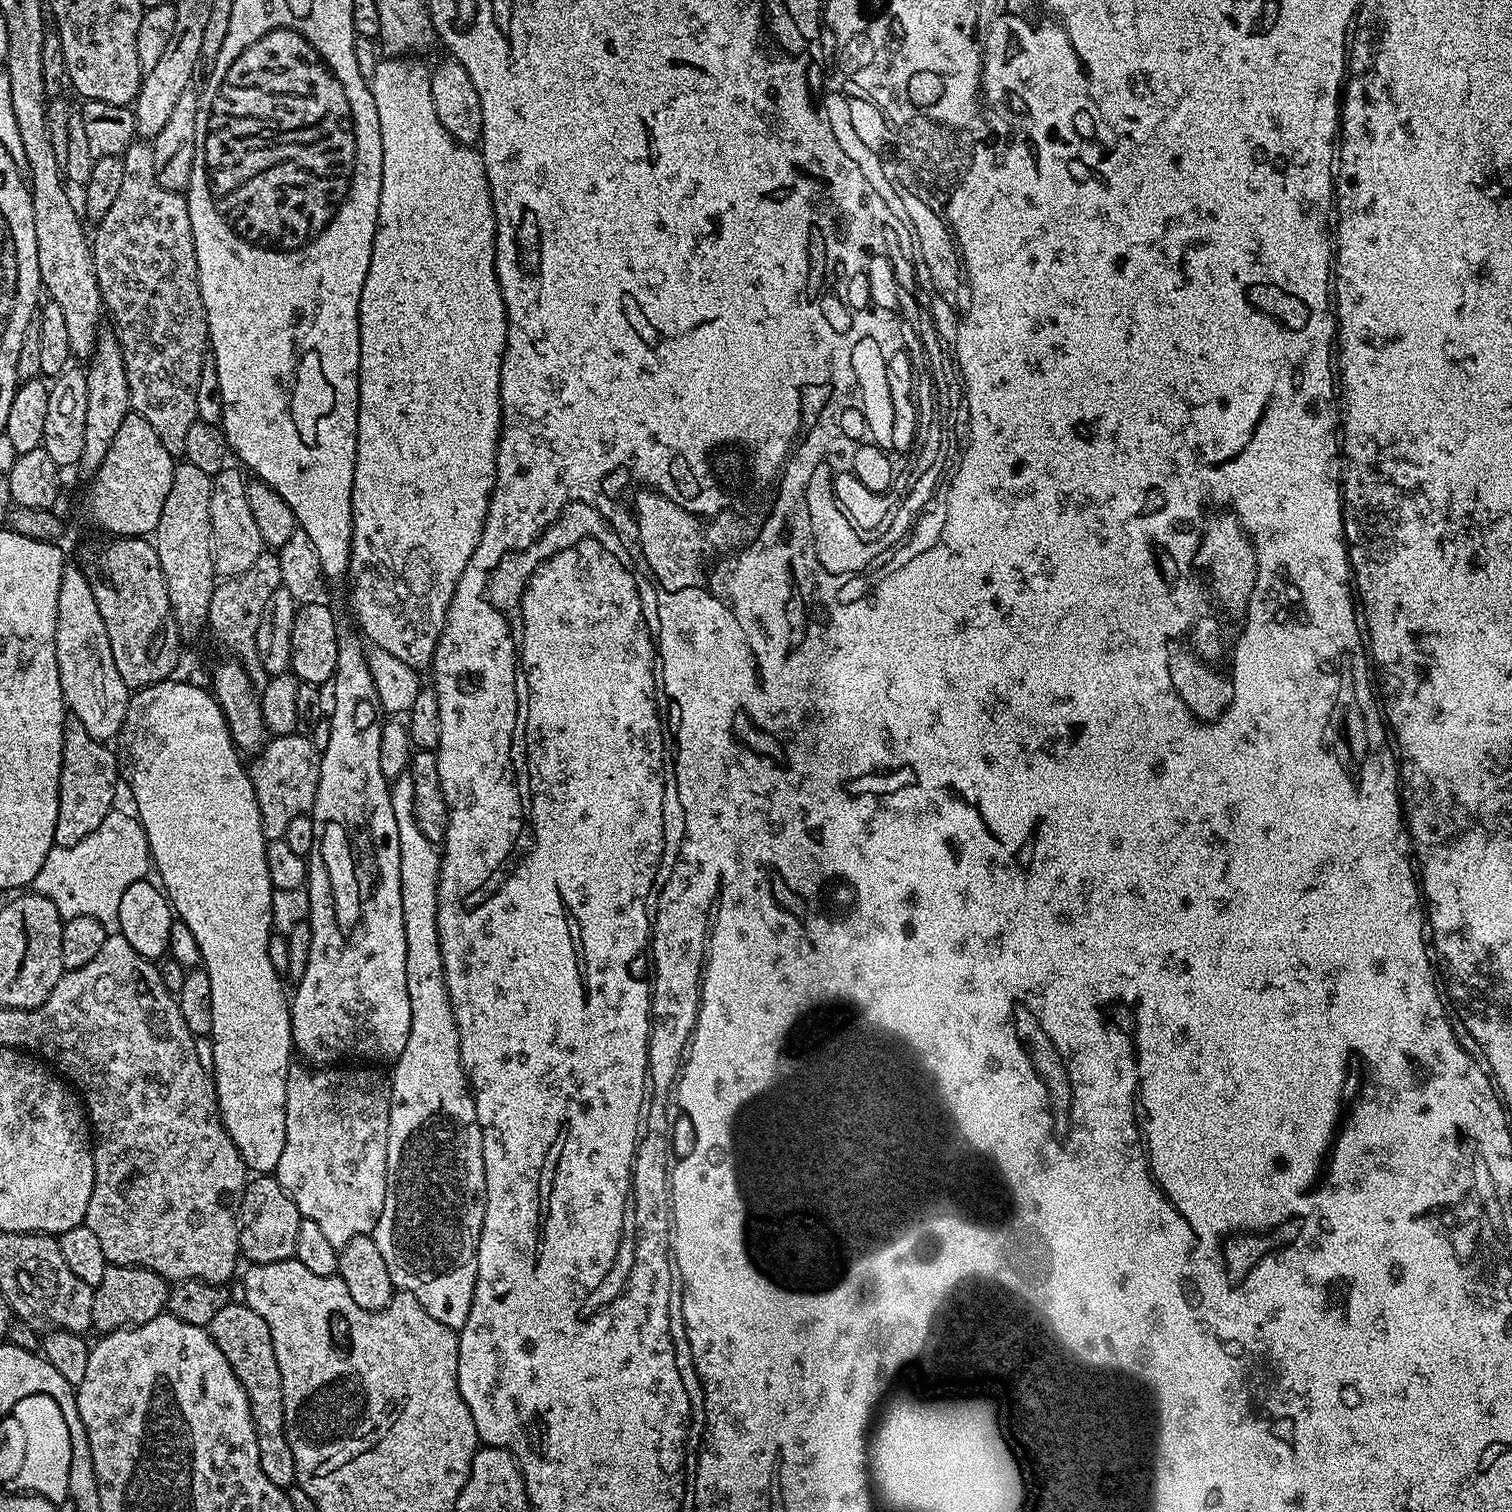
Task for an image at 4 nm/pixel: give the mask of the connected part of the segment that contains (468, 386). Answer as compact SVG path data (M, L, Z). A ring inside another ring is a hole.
M408 54L381 58L374 74L370 77L374 106L378 106L378 126L382 134L382 198L378 202L378 226L372 243L370 270L366 274L366 282L362 286L362 294L360 295L360 401L358 402L356 469L354 470L354 486L352 487L352 557L347 575L347 579L352 580L352 608L356 611L357 618L360 619L361 630L359 629L359 631L365 637L368 635L375 647L386 650L386 654L394 654L394 658L406 662L406 666L410 666L413 670L427 669L431 665L438 646L440 631L444 629L448 607L454 598L454 590L458 586L458 578L462 578L462 570L466 570L466 562L470 562L470 554L474 554L474 550L482 538L490 498L496 485L496 451L500 441L500 363L504 357L504 351L508 348L508 315L506 314L500 283L496 277L496 219L494 218L492 195L488 189L484 158L475 147L459 144L445 130L442 122L438 122L438 114L434 110L434 102L432 101L432 74L429 65L424 65L420 60L423 59L413 58Z

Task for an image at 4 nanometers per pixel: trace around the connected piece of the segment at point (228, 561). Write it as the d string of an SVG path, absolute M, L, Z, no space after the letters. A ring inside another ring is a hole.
M229 466L212 477L210 490L210 526L212 527L212 561L216 575L220 578L246 574L254 561L265 551L262 534L258 534L258 525L254 523L254 513L250 511L250 502L246 499L248 480L239 467Z

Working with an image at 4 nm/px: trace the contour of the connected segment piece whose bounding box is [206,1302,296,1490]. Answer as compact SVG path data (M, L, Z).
M229 1302L222 1306L222 1310L218 1310L218 1314L214 1314L214 1318L210 1318L206 1331L214 1346L226 1354L226 1362L230 1362L238 1382L242 1382L246 1390L258 1438L262 1474L266 1474L274 1486L291 1489L296 1483L296 1463L284 1433L282 1374L278 1370L278 1358L274 1358L274 1342L270 1338L270 1326L266 1326L266 1318L243 1302Z

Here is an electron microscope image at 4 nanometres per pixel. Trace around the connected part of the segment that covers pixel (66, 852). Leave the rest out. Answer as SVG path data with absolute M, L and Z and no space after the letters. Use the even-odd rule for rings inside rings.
M113 810L106 814L106 818L102 818L102 826L98 826L94 834L86 834L86 838L78 842L78 846L53 846L50 854L46 854L46 862L42 862L42 870L38 870L30 888L39 896L45 896L50 898L50 902L54 902L61 920L66 921L79 916L94 918L104 927L105 933L116 934L120 930L118 906L122 903L122 894L126 894L127 888L134 886L134 882L145 879L149 875L148 868L150 872L148 835L144 832L144 827L135 815L127 816L124 812Z

